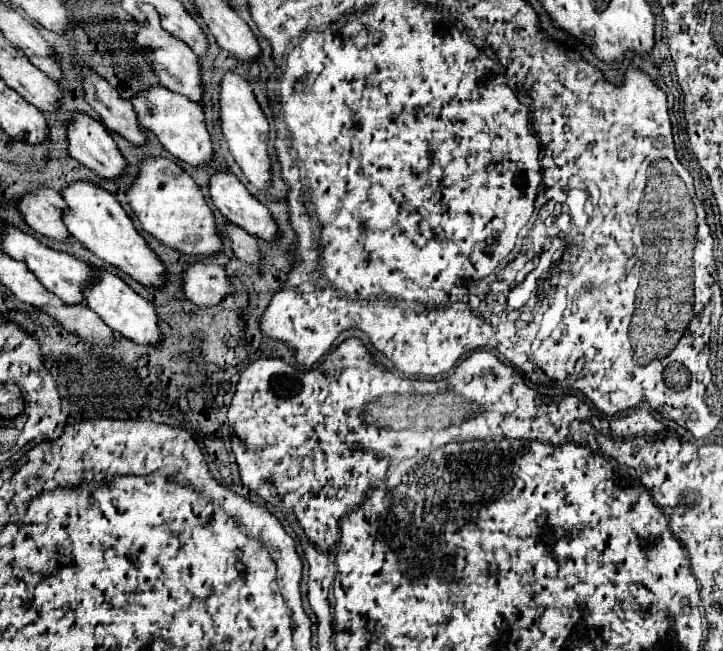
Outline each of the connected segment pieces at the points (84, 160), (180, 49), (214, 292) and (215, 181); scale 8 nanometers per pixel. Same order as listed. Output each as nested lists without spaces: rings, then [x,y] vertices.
[[[77,114],[69,126],[69,154],[103,180],[117,180],[127,170],[111,134],[97,120]]]
[[[141,6],[141,10],[147,14],[147,24],[139,24],[137,30],[137,42],[143,50],[151,52],[151,66],[155,68],[155,74],[159,76],[161,84],[165,88],[169,88],[171,92],[183,94],[189,100],[201,104],[203,102],[203,80],[201,80],[201,66],[199,66],[199,58],[193,54],[193,50],[189,50],[189,46],[185,46],[181,40],[171,38],[159,22],[159,16],[155,12],[153,6]]]
[[[195,262],[183,274],[183,290],[197,306],[217,306],[223,298],[233,294],[227,272],[217,264]]]
[[[217,172],[211,178],[209,192],[215,206],[231,224],[241,226],[245,232],[265,242],[275,242],[279,228],[271,212],[255,196],[247,192],[247,188],[237,180],[233,172]]]

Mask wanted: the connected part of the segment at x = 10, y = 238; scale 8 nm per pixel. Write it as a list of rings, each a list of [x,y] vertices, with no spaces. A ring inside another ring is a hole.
[[[3,224],[3,230],[1,230],[1,242],[3,242],[3,250],[17,258],[17,260],[25,260],[29,270],[37,276],[37,280],[49,290],[53,292],[55,296],[59,296],[63,302],[67,304],[83,304],[85,302],[85,296],[83,296],[83,290],[95,280],[95,274],[93,274],[93,268],[87,264],[87,262],[81,262],[65,252],[57,252],[57,250],[51,250],[47,246],[43,246],[39,240],[35,240],[33,236],[21,232],[19,228],[15,226],[9,226],[9,224]]]

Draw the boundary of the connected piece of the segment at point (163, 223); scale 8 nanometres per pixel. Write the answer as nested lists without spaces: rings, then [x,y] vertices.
[[[165,156],[147,158],[141,164],[139,178],[127,192],[127,198],[143,230],[155,236],[167,248],[179,250],[191,258],[207,258],[223,250],[223,240],[217,232],[217,222],[205,196],[193,178],[173,160]]]

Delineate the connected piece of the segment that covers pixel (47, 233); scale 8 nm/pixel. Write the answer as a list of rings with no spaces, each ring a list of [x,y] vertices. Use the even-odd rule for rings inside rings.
[[[35,188],[35,192],[23,196],[19,202],[25,222],[39,234],[55,242],[69,242],[73,236],[67,232],[65,222],[61,222],[61,210],[65,210],[65,200],[59,192],[51,188]]]

